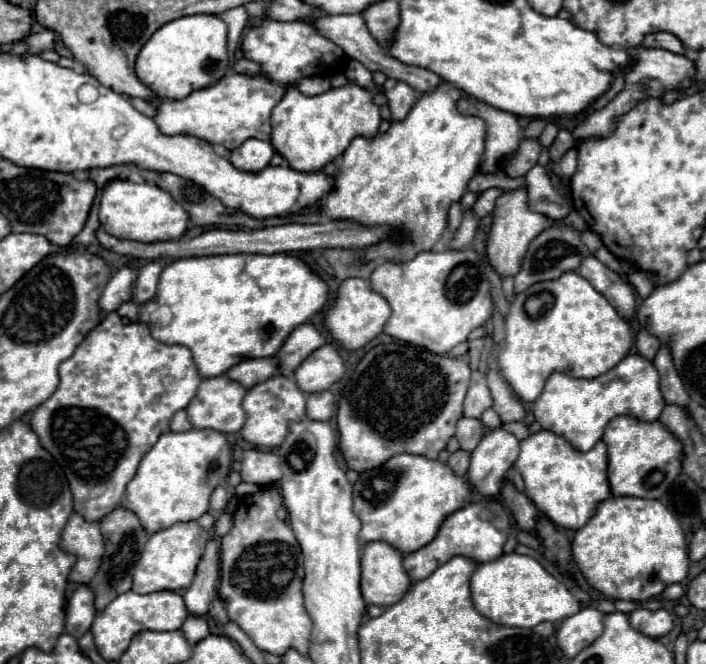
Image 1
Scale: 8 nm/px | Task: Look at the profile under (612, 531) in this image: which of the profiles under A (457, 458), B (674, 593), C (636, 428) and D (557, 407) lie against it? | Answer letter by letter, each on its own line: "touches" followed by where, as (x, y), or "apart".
A: apart
B: touches (669, 585)
C: touches (637, 496)
D: apart

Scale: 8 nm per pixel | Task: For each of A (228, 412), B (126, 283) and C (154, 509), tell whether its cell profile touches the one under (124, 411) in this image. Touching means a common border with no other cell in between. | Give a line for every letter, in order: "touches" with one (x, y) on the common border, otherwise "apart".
A: touches (195, 393)
B: touches (108, 313)
C: touches (139, 464)

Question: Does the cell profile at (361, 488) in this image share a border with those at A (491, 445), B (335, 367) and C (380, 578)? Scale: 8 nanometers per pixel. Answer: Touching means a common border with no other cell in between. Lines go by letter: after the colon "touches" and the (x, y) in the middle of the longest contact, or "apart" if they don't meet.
A: touches (471, 484)
B: apart
C: touches (387, 543)

